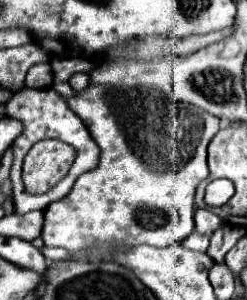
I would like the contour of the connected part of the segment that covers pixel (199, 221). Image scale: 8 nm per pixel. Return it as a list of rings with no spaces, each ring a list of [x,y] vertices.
[[[196,209],[194,221],[196,221],[198,233],[212,233],[218,227],[222,227],[222,219],[218,215],[214,215],[210,209]]]

